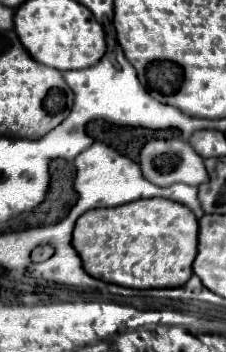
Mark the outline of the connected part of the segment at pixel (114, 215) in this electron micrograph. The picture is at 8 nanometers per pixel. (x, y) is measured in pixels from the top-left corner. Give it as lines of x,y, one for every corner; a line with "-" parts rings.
139,199
129,205
93,209
77,219
73,247
95,279
123,287
179,287
193,275
199,223
191,209
167,199

